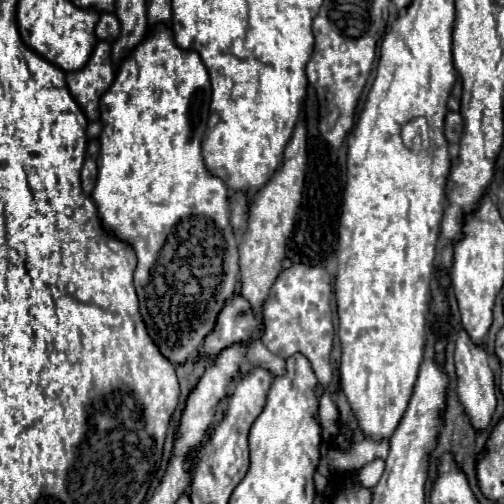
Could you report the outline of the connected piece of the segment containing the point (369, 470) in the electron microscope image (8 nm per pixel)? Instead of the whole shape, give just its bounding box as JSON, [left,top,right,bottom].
[360,458,384,488]

